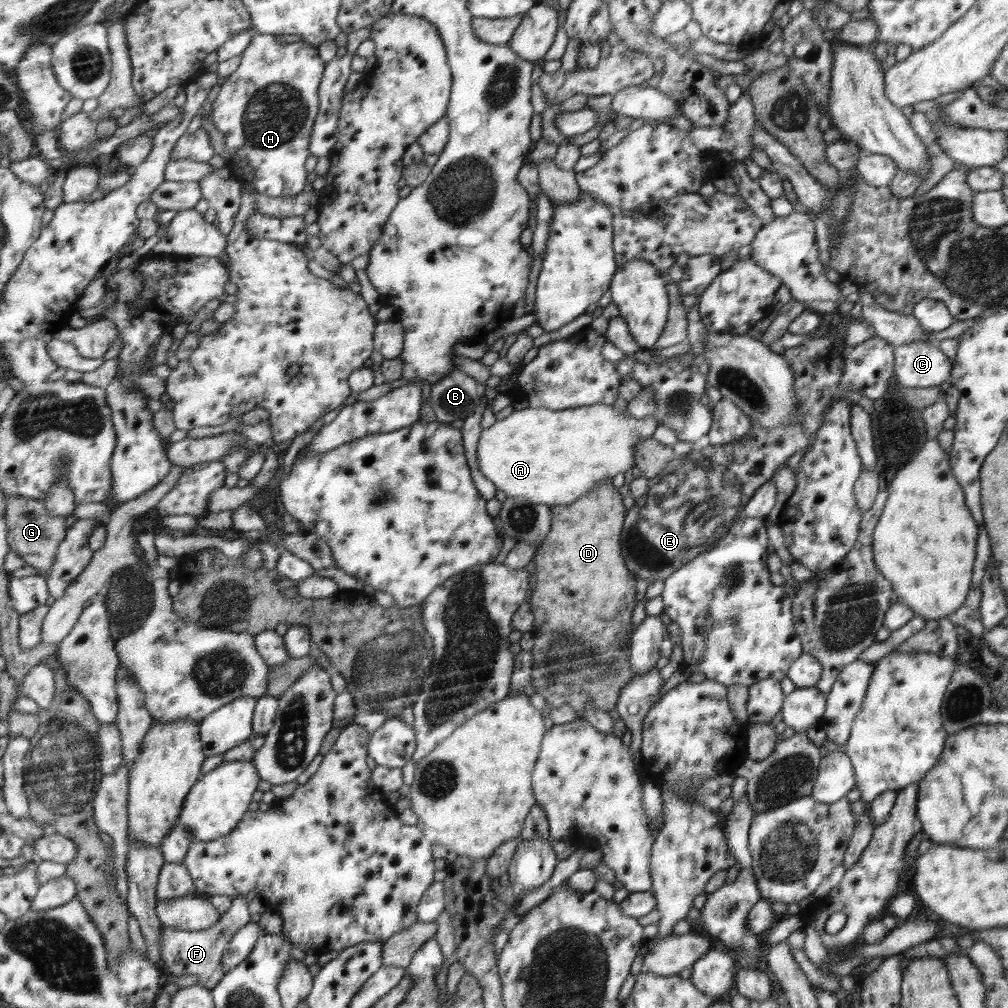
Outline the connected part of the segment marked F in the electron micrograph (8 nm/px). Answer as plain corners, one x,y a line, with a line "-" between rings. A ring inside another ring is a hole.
240,896
234,899
232,908
223,913
220,923
216,927
205,930
174,929
165,926
163,935
163,963
168,979
184,975
199,976
199,984
207,986
212,990
216,989
222,980
227,976
225,967
222,965
228,946
232,943
234,936
250,923
250,911
248,896

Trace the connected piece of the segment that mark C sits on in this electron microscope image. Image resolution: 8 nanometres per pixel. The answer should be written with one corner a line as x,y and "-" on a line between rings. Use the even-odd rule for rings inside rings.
932,342
895,347
894,380
902,387
928,388
948,380
954,362

